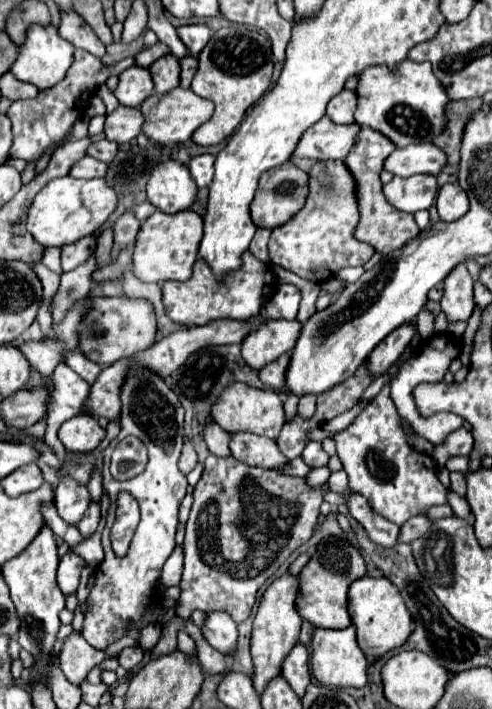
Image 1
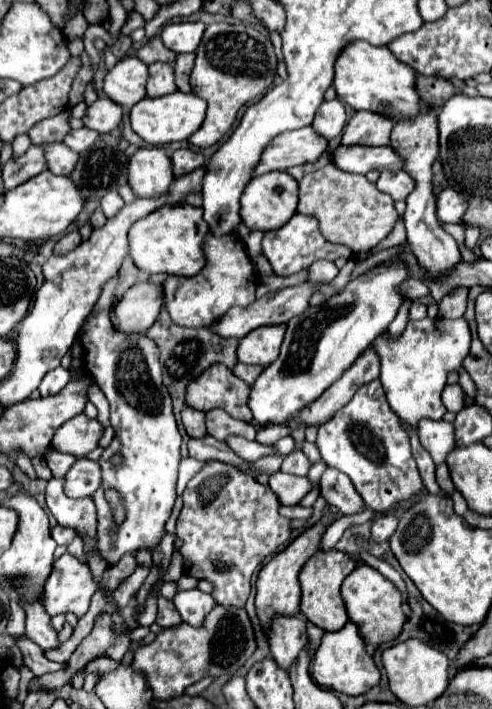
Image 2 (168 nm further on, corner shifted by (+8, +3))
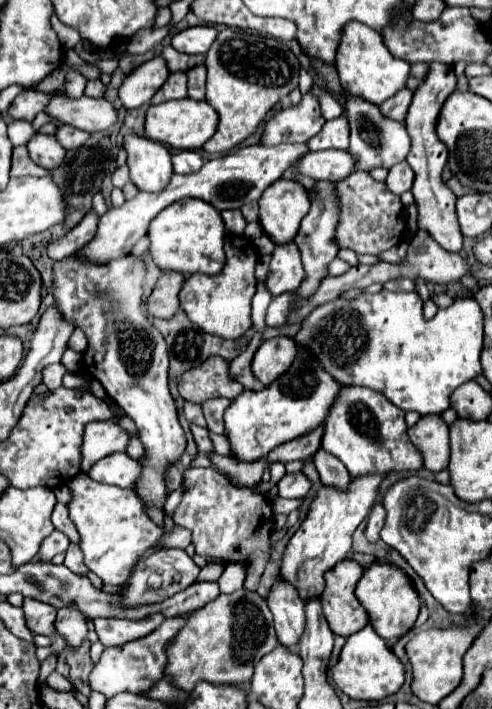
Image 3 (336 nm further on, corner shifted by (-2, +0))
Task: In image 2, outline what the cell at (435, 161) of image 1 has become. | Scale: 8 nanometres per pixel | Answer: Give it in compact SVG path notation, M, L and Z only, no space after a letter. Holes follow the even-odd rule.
M338 144L330 150L332 164L344 172L366 174L370 170L402 170L402 160L392 152L390 146L362 146Z

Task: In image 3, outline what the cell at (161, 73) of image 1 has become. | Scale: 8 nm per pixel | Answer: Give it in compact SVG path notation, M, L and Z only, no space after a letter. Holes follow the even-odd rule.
M174 71L168 75L166 83L158 89L158 93L152 97L152 103L164 103L170 99L184 99L186 97L186 73Z

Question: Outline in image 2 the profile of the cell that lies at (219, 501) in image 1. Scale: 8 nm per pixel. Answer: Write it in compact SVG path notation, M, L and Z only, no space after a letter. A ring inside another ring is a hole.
M206 462L206 466L188 482L182 500L184 506L176 522L176 536L184 542L180 548L180 554L184 556L184 574L198 580L210 580L214 584L212 598L216 602L228 606L244 606L252 590L250 582L254 570L264 562L268 554L272 554L278 546L286 544L292 534L290 520L278 514L278 496L270 490L270 486L256 482L254 478L246 476L230 464Z

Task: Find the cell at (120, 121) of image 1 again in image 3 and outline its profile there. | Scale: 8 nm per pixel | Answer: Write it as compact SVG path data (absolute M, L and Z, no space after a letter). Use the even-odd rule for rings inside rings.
M54 95L50 105L46 107L46 113L64 121L66 125L88 133L106 131L118 121L118 111L110 101L90 97L80 97L72 101L68 95Z

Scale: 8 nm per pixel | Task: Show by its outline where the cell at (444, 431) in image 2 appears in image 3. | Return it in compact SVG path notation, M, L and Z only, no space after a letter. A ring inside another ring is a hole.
M422 415L420 421L408 429L410 441L418 447L424 457L426 469L440 473L448 467L450 445L448 445L448 425L438 415Z

